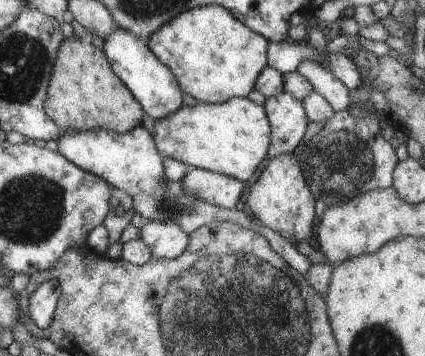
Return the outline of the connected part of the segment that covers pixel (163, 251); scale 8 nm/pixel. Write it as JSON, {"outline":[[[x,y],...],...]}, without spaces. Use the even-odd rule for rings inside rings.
{"outline":[[[147,221],[140,228],[140,239],[153,257],[172,259],[182,254],[188,246],[189,234],[175,221]]]}

